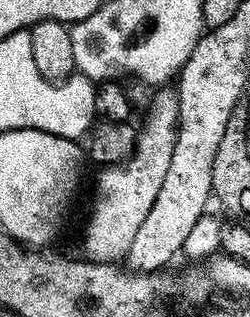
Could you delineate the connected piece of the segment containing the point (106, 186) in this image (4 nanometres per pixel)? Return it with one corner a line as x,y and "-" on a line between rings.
161,88
152,95
147,107
149,123
140,127
137,135
137,147
126,162
118,162
115,166
98,169
97,183
93,186
93,203
89,206
89,219
85,222
85,254
91,262
112,262
124,259
129,253
131,243
135,240
139,228
147,212
151,212
151,204
155,204
155,196
159,196
159,188
167,176
167,167
171,164
171,152
175,152
177,139
177,92
173,88

